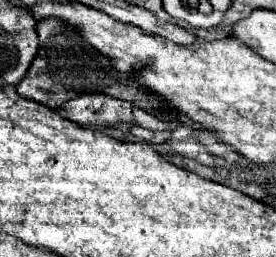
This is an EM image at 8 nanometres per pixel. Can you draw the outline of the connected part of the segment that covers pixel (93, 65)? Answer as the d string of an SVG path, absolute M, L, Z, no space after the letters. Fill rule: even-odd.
M43 18L37 22L37 34L39 34L39 52L27 72L27 76L17 84L17 92L27 98L35 100L39 104L45 104L47 108L55 110L63 106L67 100L81 96L81 94L107 94L113 98L129 100L137 108L155 114L161 120L177 120L181 114L169 106L169 102L155 96L155 92L149 92L143 84L139 84L133 78L123 78L117 74L117 70L111 66L111 60L103 56L99 50L95 50L89 42L85 42L79 32L59 20L59 18ZM43 90L45 94L39 94Z

